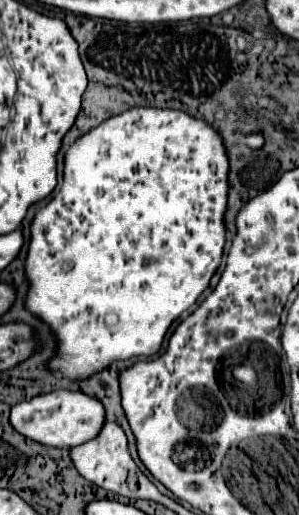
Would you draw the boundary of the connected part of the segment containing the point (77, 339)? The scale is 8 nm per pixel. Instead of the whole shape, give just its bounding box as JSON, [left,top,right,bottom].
[24,106,230,382]

